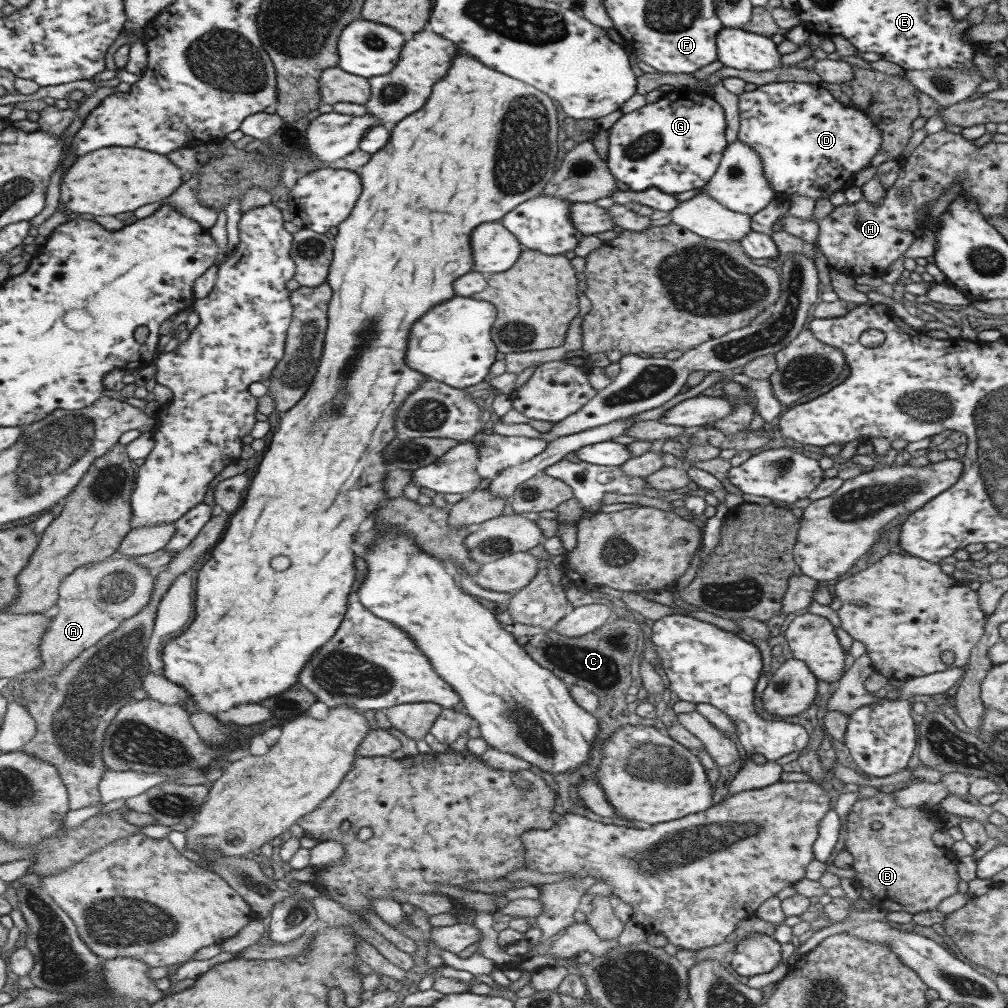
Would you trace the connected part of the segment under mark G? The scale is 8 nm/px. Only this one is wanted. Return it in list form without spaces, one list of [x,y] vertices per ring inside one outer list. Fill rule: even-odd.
[[[674,89],[673,92],[663,94],[662,97],[657,102],[653,102],[653,104],[646,104],[637,108],[637,110],[633,110],[626,114],[623,113],[612,126],[608,128],[607,169],[609,170],[609,173],[613,175],[613,178],[619,180],[619,182],[623,182],[623,184],[627,184],[627,188],[635,192],[646,191],[647,189],[657,189],[665,194],[675,195],[679,194],[679,192],[693,190],[693,188],[702,188],[707,184],[708,180],[718,168],[723,149],[727,146],[724,139],[724,128],[724,112],[719,103],[714,102],[711,97],[700,94],[700,92],[695,92],[694,90]]]

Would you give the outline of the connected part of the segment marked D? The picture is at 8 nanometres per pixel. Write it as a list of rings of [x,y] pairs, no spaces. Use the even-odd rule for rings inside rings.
[[[775,82],[763,84],[751,92],[737,95],[738,133],[736,140],[748,146],[761,159],[763,175],[776,191],[774,200],[783,204],[791,194],[802,194],[814,201],[828,198],[832,192],[852,186],[852,178],[870,166],[869,161],[880,152],[880,130],[870,116],[855,105],[844,106],[816,84]]]

